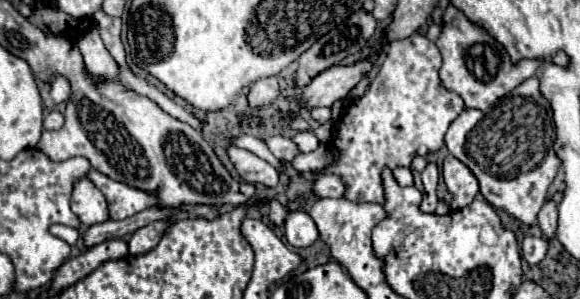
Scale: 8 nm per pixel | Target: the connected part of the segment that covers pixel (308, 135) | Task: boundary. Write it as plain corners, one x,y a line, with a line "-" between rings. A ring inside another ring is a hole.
297,132
293,136
293,140
295,140
295,144
299,146
301,152
313,152
313,150
319,148
319,140
313,132

